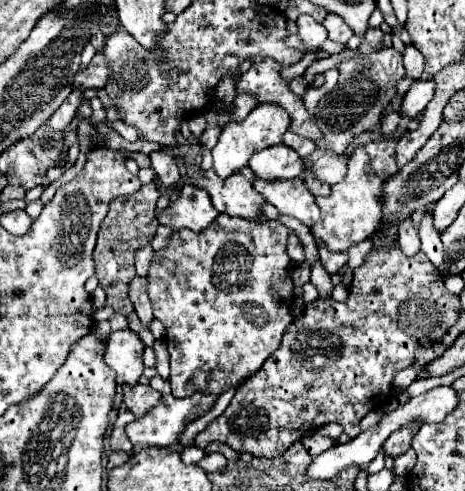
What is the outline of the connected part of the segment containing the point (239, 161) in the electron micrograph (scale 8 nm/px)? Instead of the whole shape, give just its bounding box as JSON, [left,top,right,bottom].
[212,102,290,178]

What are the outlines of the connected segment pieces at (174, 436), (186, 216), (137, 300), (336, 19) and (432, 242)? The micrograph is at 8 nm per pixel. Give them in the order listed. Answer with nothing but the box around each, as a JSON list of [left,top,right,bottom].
[[126,394,204,446],[156,184,218,232],[128,276,154,326],[322,14,354,44],[419,210,444,267]]

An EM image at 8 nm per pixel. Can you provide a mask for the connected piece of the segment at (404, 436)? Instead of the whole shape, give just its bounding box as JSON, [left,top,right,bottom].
[382,430,414,458]

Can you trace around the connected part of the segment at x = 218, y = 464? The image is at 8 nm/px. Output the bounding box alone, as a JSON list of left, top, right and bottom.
[197,452,226,473]

